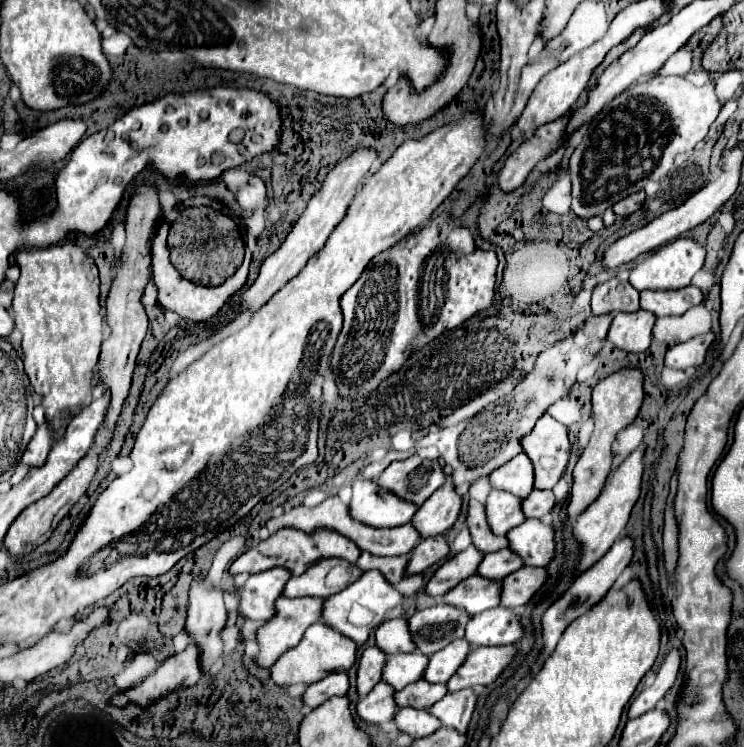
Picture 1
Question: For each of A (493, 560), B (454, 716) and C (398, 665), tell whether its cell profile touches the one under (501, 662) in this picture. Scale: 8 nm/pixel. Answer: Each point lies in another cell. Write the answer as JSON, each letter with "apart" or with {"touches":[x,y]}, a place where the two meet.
{"A":"apart","B":{"touches":[461,689]},"C":"apart"}

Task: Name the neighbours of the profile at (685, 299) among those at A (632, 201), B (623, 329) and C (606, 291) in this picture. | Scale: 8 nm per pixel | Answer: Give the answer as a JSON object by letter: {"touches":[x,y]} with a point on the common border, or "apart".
{"A":"apart","B":{"touches":[648,311]},"C":{"touches":[639,300]}}

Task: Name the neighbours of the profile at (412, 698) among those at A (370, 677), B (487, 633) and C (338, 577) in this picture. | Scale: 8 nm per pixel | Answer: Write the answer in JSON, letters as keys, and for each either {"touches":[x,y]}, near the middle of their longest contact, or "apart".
{"A":"apart","B":"apart","C":"apart"}

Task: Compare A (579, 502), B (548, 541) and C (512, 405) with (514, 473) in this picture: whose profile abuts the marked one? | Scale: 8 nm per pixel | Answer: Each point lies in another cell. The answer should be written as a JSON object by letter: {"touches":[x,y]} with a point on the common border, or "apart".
{"A":"apart","B":"apart","C":{"touches":[503,464]}}

